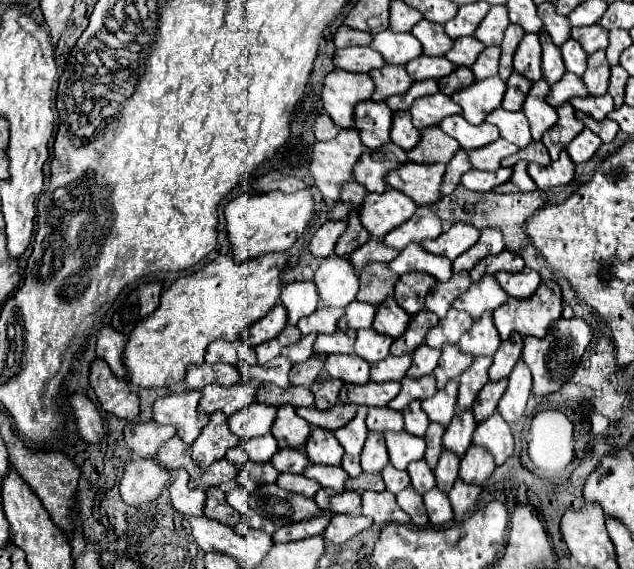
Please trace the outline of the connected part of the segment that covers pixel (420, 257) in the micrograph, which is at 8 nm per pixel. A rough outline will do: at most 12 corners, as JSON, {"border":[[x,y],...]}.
{"border":[[421,244],[405,246],[389,262],[397,274],[427,272],[445,282],[451,260],[429,254]]}

